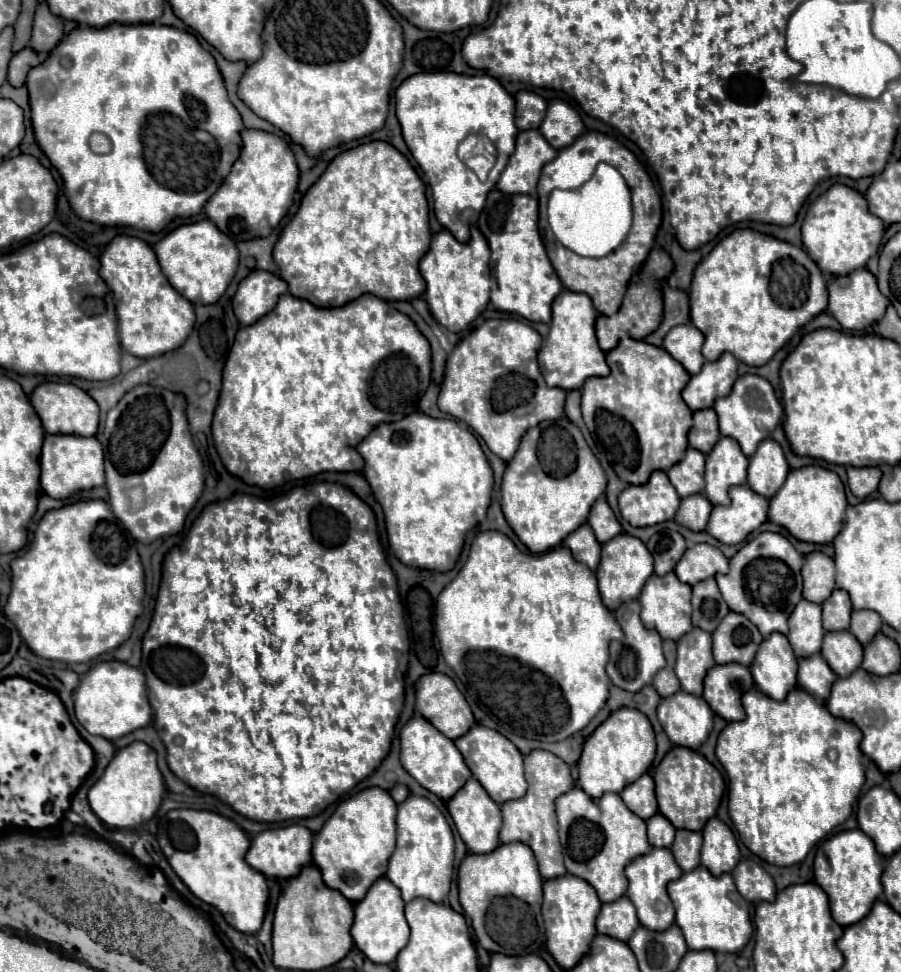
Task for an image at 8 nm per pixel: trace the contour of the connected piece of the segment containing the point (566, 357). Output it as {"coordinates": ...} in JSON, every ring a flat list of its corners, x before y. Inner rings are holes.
{"coordinates":[[567,289,557,295,557,299,553,301,551,331,539,351,539,367,549,387,561,387,565,391,573,391,573,389,581,389,589,377,609,375,605,353,597,345,595,319,597,319,597,311,589,295,573,293]]}

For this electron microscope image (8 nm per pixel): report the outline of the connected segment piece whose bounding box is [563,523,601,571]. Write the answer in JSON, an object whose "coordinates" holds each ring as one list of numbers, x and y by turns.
{"coordinates":[[583,523,577,531,573,531,573,535,569,535,563,545,573,553,573,557,579,563,585,563,591,571,597,569,599,555,601,555,601,543,595,539,593,529,587,523]]}

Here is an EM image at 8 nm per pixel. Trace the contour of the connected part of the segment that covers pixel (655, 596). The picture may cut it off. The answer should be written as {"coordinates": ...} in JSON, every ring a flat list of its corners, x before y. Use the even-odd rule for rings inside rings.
{"coordinates":[[669,573,663,577,651,575,647,581,647,591,643,587,639,595,639,603,641,603,641,621,645,623,645,627,657,631,661,639,677,641,681,635,685,635,685,631,693,629,691,625,691,587,681,583,675,573]]}

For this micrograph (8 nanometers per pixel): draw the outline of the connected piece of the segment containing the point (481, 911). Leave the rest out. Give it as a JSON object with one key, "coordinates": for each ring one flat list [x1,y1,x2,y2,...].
{"coordinates":[[505,843,487,855,469,853,459,865,457,885,459,885,461,907,465,915,471,919,471,927,483,949,487,949,489,953,503,953,503,955,539,953,541,945,545,943,545,929,543,929,543,917,541,917,543,877,539,875,537,861,533,859,533,851,529,851,527,845]]}

